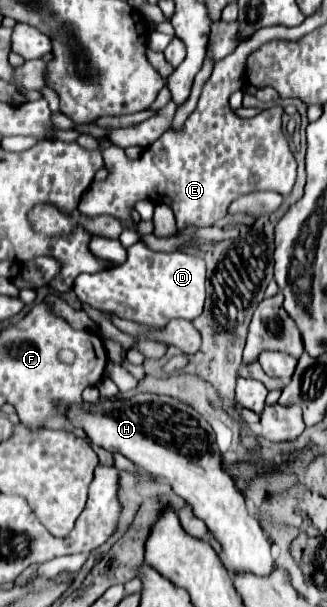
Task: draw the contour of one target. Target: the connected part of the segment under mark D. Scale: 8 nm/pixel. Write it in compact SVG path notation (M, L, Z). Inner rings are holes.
M144 242L128 248L128 258L120 266L112 266L94 274L80 274L74 292L80 302L102 312L114 312L126 320L146 326L164 328L172 318L194 320L200 316L206 298L206 262L200 256L176 250L154 252Z

